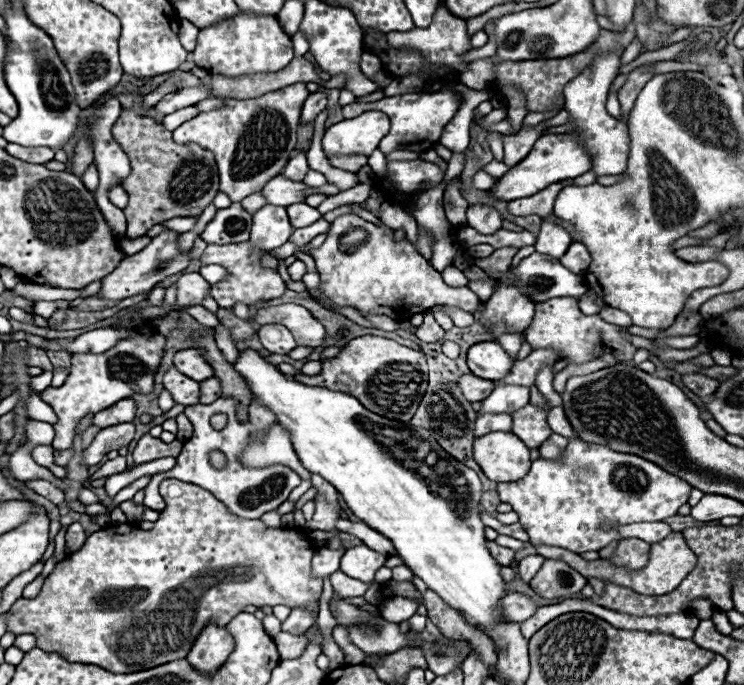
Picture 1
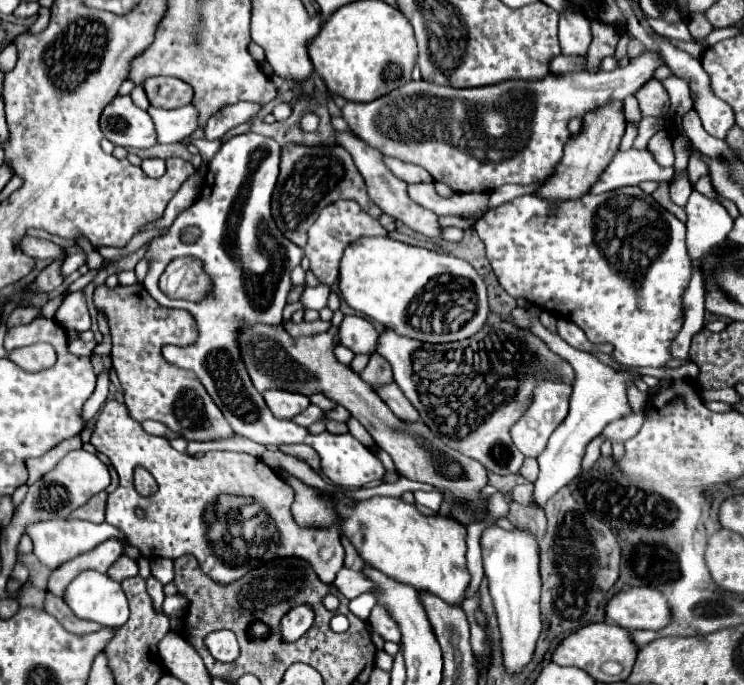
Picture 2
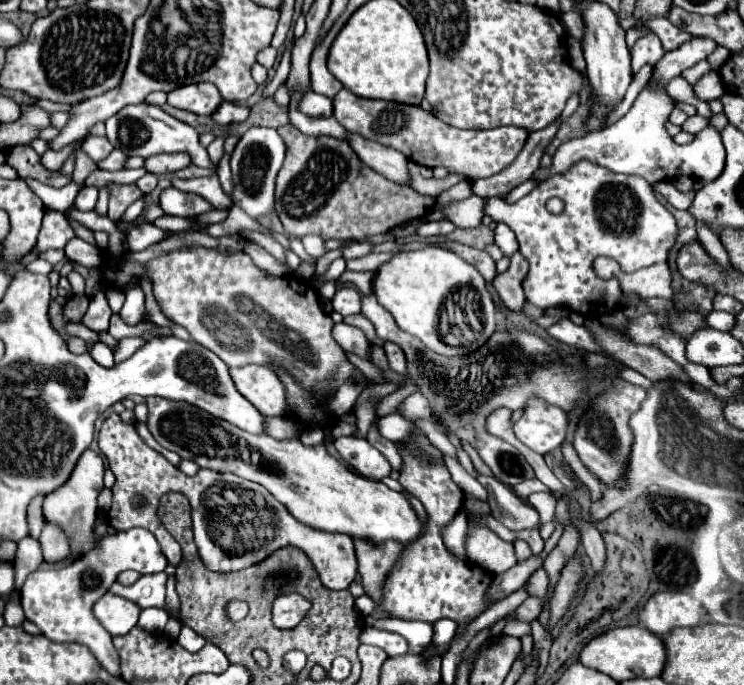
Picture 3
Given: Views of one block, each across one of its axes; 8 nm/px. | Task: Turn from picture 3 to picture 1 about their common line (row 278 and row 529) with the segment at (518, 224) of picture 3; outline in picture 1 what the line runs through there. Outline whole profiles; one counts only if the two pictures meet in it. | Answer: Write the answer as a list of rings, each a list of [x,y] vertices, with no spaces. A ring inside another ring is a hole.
[[[570,438],[560,460],[536,460],[522,480],[500,484],[498,496],[520,514],[520,524],[534,546],[558,546],[582,554],[600,550],[616,540],[618,526],[660,522],[674,516],[688,502],[690,490],[692,486],[688,482],[682,482],[682,478],[650,460]],[[606,520],[612,522],[612,530],[600,528]]]

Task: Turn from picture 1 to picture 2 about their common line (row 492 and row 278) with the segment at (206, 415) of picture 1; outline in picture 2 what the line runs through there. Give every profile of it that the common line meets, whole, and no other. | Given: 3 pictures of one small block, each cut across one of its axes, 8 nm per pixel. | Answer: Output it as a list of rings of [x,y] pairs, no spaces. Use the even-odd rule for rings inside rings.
[[[246,132],[224,142],[218,154],[210,160],[210,168],[196,202],[188,210],[180,212],[162,236],[148,244],[144,258],[150,268],[144,278],[144,288],[161,306],[188,310],[196,320],[196,342],[186,348],[164,346],[162,356],[166,362],[192,370],[198,376],[238,436],[264,446],[308,444],[320,454],[322,472],[336,486],[358,488],[372,480],[380,480],[386,474],[378,456],[362,446],[352,434],[322,432],[314,436],[292,420],[274,418],[270,408],[264,404],[262,394],[254,388],[238,352],[236,336],[242,324],[264,322],[276,326],[282,322],[282,308],[286,306],[286,296],[292,288],[290,272],[304,256],[302,248],[284,238],[270,212],[270,200],[278,180],[278,164],[280,144],[268,136]],[[186,226],[198,226],[202,230],[194,244],[184,244],[180,240],[180,232]],[[188,254],[200,258],[204,262],[204,270],[212,278],[212,294],[202,302],[170,300],[158,288],[158,278],[164,268],[174,258]]]

